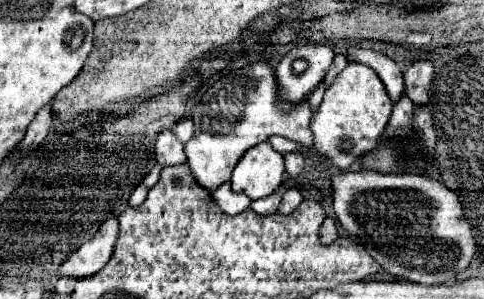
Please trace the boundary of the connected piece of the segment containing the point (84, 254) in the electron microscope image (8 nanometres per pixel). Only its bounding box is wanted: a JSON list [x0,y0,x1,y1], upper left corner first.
[59,215,119,277]

